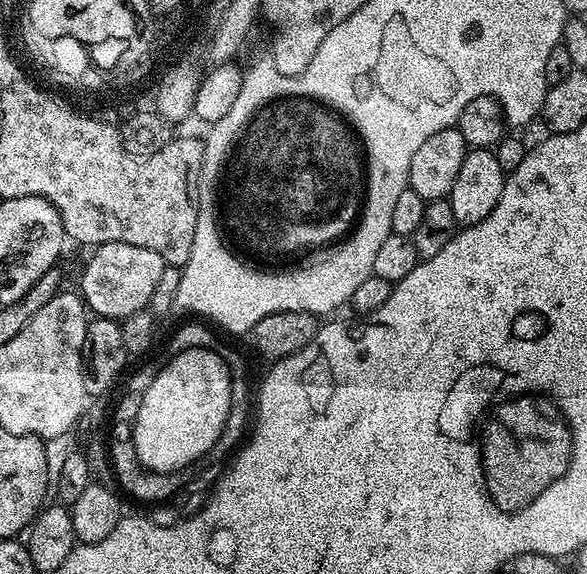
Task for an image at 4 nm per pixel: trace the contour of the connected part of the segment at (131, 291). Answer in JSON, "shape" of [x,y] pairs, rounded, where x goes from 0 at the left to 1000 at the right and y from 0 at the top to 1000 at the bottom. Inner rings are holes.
{"shape":[[[170,423],[141,472],[138,512],[143,528],[164,551],[208,559],[252,533],[267,490],[274,484],[279,455],[261,434],[240,434],[211,423]]]}

